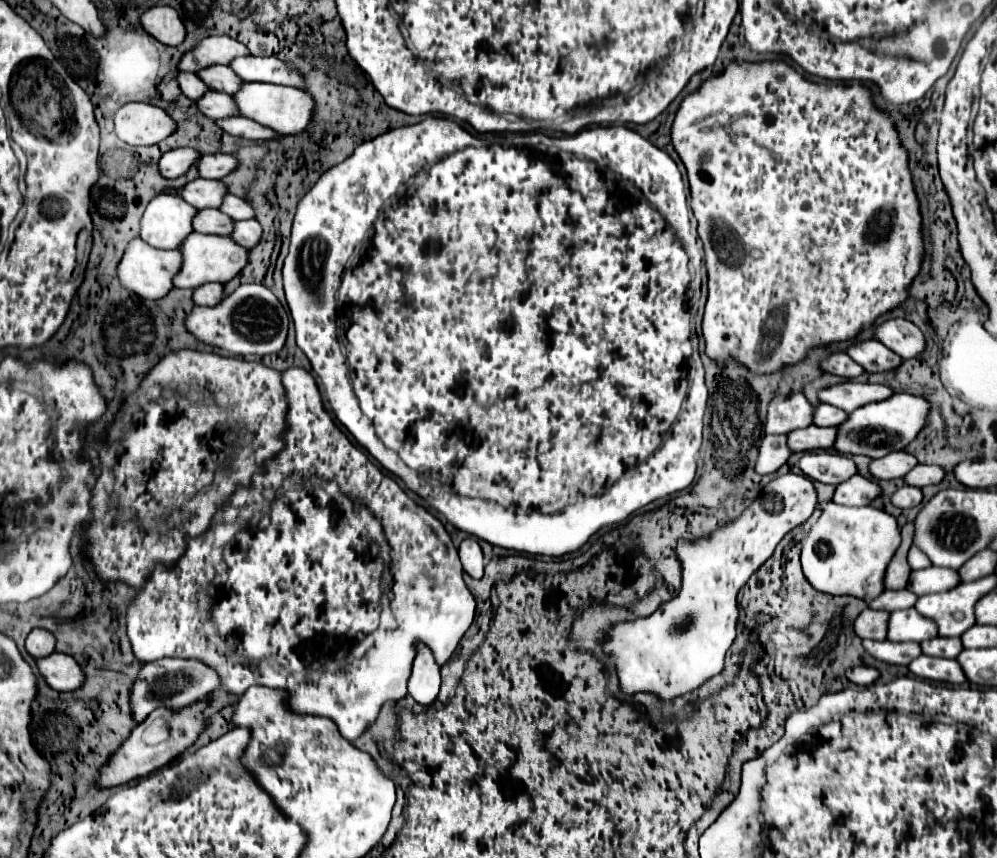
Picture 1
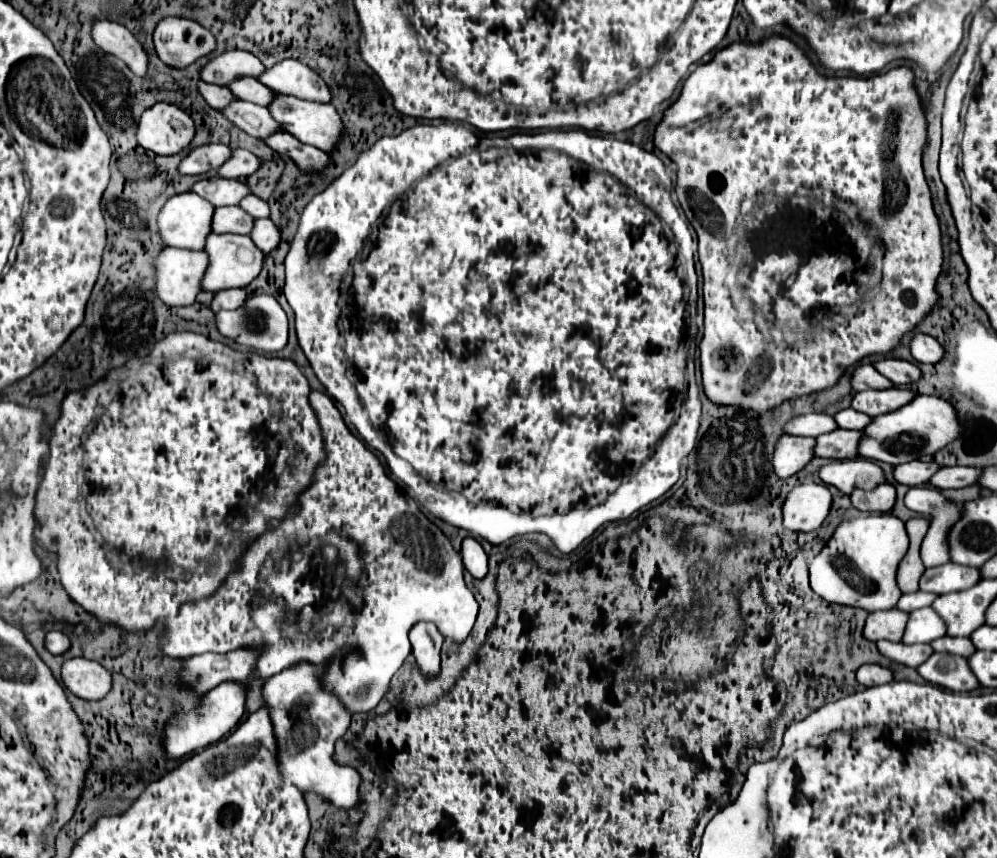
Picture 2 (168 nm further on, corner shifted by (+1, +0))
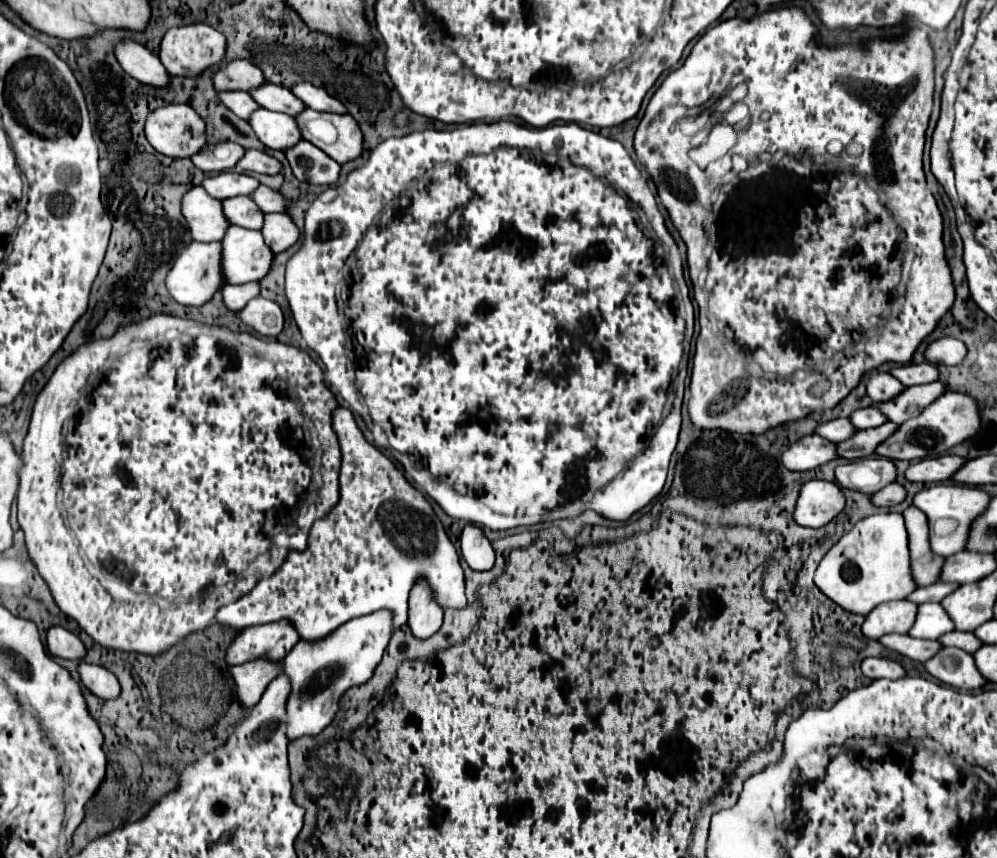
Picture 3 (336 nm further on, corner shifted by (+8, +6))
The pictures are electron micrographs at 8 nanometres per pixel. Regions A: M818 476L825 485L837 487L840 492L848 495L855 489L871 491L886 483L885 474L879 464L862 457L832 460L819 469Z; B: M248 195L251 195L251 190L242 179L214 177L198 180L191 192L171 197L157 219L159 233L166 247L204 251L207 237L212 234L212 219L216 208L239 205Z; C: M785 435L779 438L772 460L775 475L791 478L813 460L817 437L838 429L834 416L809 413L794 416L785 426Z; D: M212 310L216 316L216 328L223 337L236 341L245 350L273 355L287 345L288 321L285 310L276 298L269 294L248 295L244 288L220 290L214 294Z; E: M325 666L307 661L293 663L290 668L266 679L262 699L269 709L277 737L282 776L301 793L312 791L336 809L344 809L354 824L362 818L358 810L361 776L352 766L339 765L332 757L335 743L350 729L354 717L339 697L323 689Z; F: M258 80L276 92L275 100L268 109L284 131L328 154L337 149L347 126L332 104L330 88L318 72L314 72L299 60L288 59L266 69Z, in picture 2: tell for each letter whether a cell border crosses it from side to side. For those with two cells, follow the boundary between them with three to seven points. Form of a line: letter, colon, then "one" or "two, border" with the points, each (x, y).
A: one
B: two, border (191, 191), (195, 191), (204, 197), (215, 209)
C: two, border (785, 433), (809, 436), (815, 439)
D: two, border (248, 295), (241, 307), (232, 310), (223, 309), (215, 313)
E: one
F: two, border (276, 93), (295, 95), (301, 99), (318, 103), (331, 103)

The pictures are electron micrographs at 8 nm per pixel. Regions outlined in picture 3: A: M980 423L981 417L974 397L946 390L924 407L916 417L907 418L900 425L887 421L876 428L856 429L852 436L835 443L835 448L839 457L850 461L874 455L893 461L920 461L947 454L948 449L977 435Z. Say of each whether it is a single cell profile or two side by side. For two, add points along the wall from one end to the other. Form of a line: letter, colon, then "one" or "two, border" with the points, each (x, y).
A: two, border (898, 424), (896, 429), (874, 449), (875, 454)

